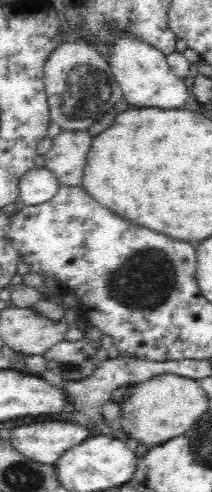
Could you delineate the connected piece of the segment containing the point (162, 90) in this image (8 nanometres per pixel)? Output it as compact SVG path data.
M124 32L113 45L114 51L108 59L109 66L129 106L180 109L188 103L185 80L176 76L162 52L128 32Z

